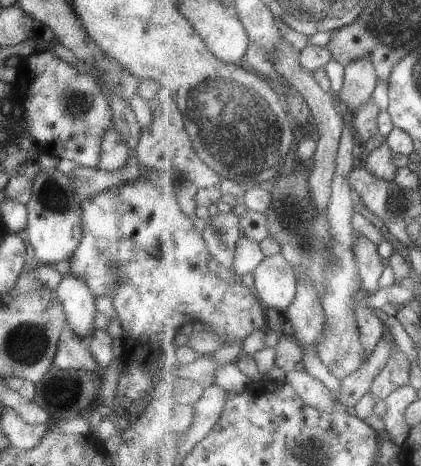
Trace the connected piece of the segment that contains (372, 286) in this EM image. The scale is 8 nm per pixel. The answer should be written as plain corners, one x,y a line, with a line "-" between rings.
361,234
355,242
355,254
366,290
370,294
378,292
382,274
388,265
388,261
382,257
380,250
378,250
378,244
374,244
368,236

